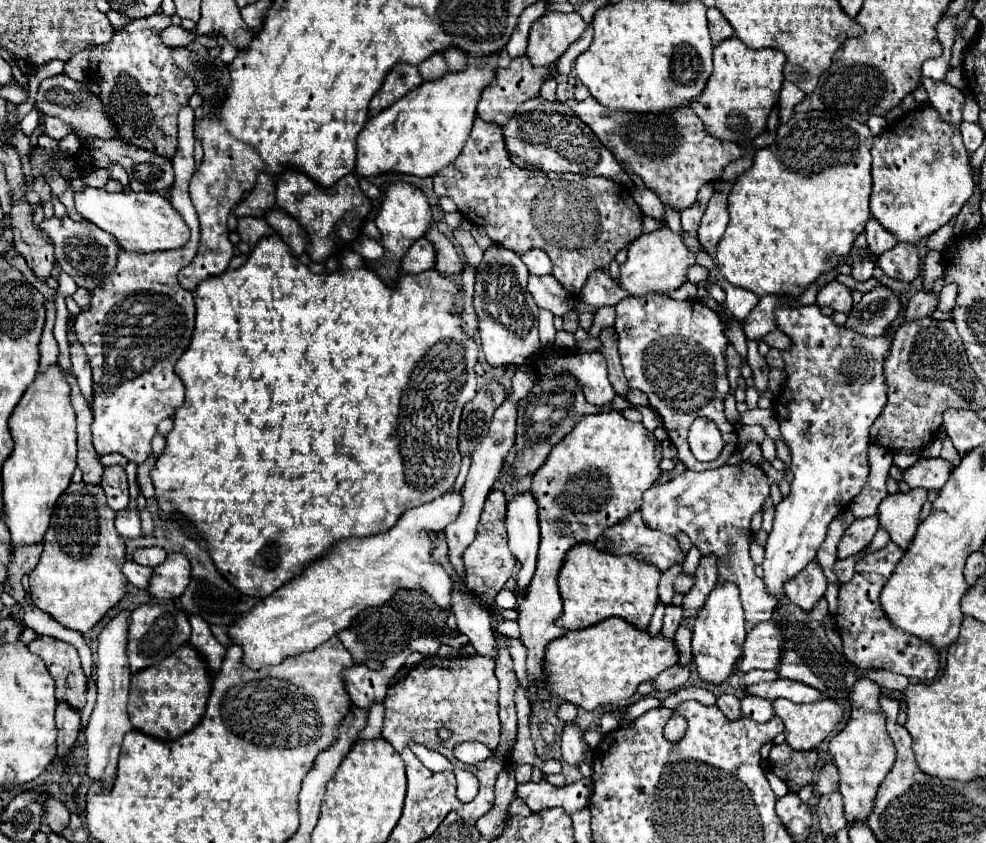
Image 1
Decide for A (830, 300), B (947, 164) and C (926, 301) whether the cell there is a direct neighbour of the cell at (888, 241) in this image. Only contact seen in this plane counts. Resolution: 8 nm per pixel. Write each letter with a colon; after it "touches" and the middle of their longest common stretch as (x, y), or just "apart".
A: apart
B: touches (885, 228)
C: apart

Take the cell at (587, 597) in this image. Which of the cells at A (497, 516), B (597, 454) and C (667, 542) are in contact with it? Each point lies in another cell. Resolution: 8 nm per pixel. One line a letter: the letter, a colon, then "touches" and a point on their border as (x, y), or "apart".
A: apart
B: touches (558, 586)
C: touches (626, 554)

